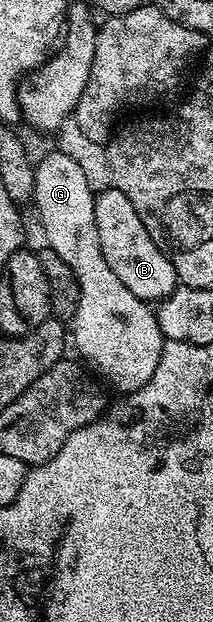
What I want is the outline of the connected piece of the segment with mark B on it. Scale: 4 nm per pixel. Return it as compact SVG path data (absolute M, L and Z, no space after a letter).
M109 186L95 196L95 216L97 217L97 237L101 241L101 253L105 253L105 261L109 261L109 269L121 277L121 285L129 289L129 293L144 301L162 301L175 290L177 280L175 270L161 253L161 249L149 237L149 229L137 217L137 209L133 209L133 201L121 193L121 189Z

